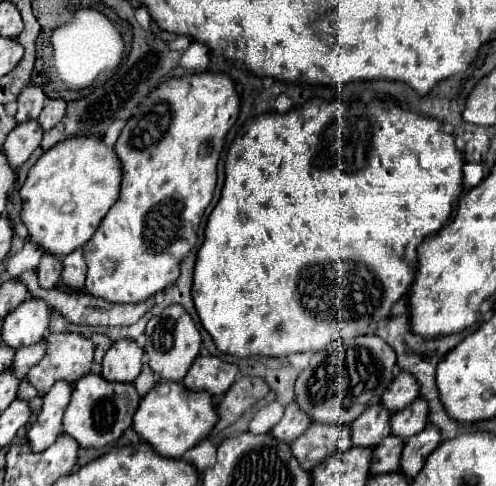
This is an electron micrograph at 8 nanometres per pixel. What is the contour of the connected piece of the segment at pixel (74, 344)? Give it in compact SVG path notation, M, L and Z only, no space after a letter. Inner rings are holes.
M48 334L46 356L30 368L26 380L46 394L56 380L74 384L92 368L94 344L82 334Z

